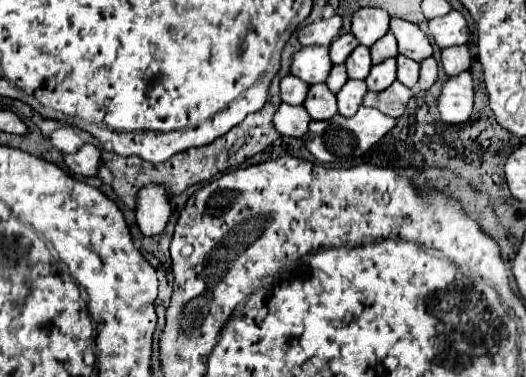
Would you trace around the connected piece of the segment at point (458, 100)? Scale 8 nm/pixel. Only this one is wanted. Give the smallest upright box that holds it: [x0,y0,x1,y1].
[439,71,475,125]

